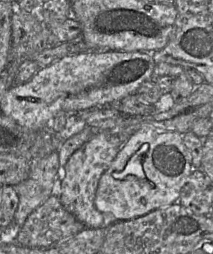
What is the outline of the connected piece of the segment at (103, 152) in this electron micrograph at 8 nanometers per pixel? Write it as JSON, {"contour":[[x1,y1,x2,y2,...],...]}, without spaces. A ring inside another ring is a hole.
{"contour":[[96,132,82,147,68,159,60,181,57,179,57,195,63,207,73,214,85,228,103,228,117,220,111,215,103,215,95,207,94,201,103,173,110,167,120,148,108,140,105,132]]}

